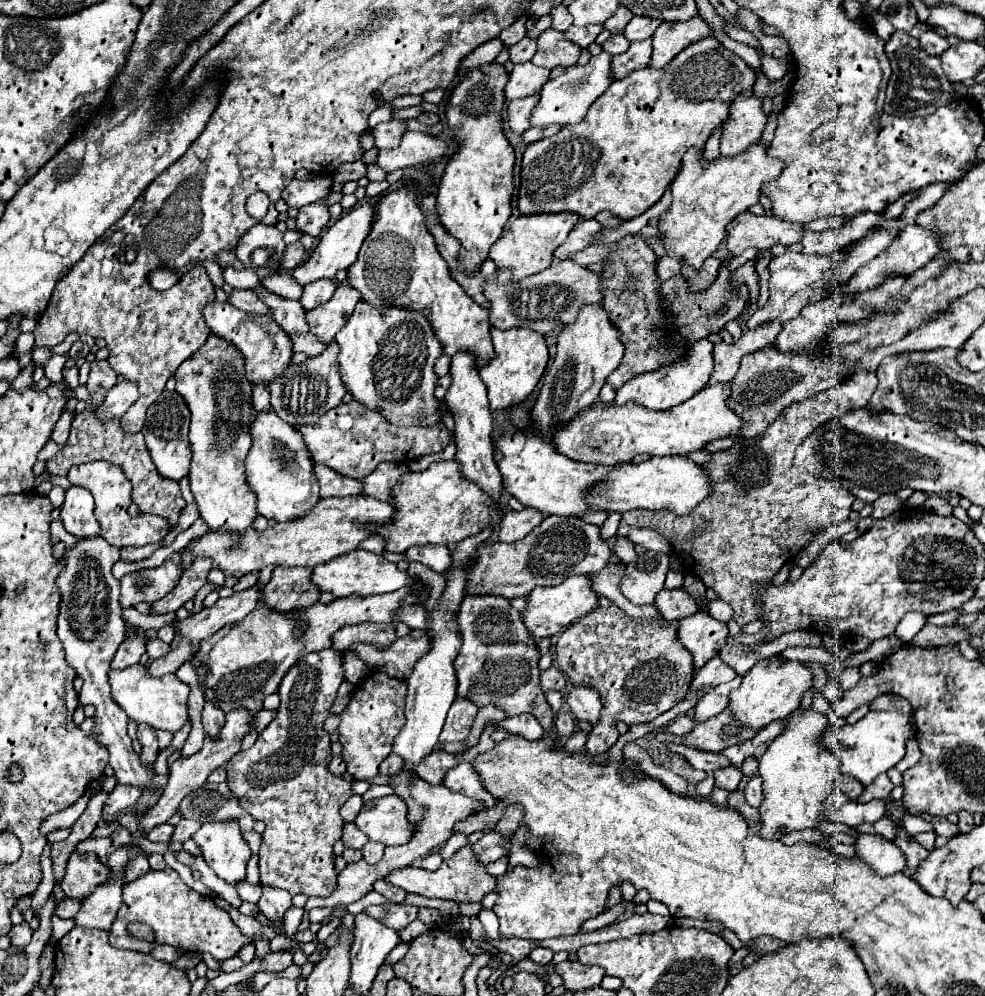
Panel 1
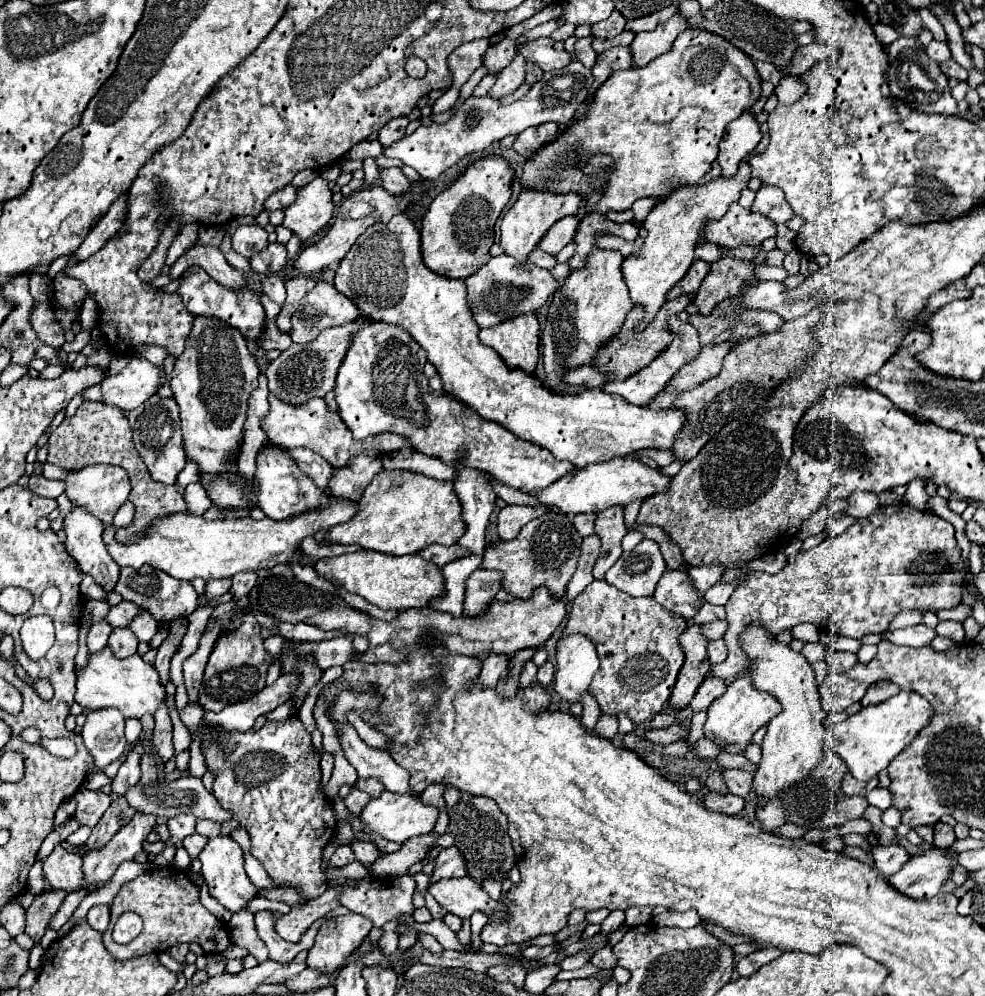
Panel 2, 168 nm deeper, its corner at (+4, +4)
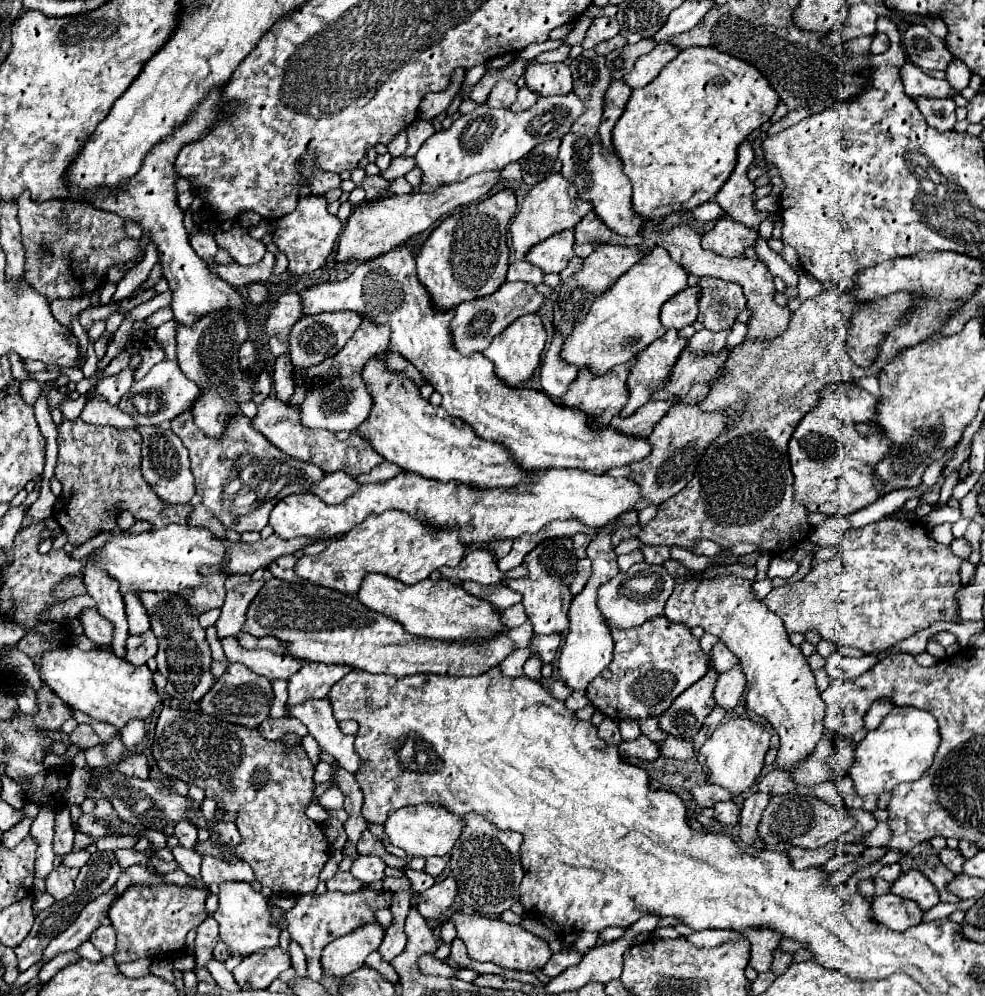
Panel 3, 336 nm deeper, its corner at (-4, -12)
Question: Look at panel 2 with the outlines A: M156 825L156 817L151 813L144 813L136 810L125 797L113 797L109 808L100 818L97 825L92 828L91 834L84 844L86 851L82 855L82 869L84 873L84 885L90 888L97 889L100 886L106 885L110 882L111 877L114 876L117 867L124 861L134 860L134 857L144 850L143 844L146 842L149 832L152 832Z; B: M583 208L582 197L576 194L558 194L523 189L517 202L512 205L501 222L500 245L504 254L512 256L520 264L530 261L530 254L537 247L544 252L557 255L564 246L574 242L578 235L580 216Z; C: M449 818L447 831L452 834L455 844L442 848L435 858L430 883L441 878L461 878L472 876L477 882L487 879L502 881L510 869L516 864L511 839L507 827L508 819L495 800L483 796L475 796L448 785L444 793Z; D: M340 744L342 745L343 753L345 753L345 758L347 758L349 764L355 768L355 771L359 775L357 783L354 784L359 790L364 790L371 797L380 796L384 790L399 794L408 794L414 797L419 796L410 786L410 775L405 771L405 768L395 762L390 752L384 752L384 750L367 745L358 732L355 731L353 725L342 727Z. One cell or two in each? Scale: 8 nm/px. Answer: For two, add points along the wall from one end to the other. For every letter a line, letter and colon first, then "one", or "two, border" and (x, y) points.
A: two, border (137, 810), (104, 844), (86, 851)
B: two, border (578, 215), (565, 215), (559, 219), (542, 237), (538, 246)
C: two, border (453, 845), (462, 853), (466, 861), (468, 874)
D: two, border (359, 779), (375, 778), (384, 789)

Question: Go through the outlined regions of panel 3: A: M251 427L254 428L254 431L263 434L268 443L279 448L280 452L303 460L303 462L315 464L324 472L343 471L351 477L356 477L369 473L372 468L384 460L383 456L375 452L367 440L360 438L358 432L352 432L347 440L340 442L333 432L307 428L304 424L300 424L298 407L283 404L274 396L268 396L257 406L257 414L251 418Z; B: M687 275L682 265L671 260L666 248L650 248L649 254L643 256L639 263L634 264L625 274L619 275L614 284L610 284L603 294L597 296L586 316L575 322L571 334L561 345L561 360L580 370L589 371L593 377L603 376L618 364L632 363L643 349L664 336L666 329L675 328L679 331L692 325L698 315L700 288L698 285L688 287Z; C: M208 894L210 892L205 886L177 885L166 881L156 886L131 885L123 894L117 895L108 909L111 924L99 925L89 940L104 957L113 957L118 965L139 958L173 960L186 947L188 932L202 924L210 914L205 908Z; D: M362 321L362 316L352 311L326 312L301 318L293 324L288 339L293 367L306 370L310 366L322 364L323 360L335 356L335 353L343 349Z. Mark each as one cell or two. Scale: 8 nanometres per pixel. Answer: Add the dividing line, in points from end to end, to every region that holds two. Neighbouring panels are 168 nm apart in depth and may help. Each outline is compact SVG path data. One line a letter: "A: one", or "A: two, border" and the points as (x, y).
A: one
B: two, border (688, 287), (677, 291), (660, 308), (659, 323), (665, 329)
C: two, border (109, 925), (115, 932), (115, 948), (112, 956)
D: one

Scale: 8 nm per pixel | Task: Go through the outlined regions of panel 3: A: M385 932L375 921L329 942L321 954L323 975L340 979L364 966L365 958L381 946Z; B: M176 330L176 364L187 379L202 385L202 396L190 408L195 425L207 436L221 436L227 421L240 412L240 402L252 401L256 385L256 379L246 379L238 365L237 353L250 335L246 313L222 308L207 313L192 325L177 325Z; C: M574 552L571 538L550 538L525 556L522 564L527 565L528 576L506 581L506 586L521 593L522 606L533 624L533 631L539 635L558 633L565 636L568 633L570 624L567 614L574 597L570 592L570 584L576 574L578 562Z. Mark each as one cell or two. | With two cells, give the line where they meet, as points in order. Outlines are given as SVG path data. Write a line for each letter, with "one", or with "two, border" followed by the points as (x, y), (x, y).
A: one
B: one
C: one

